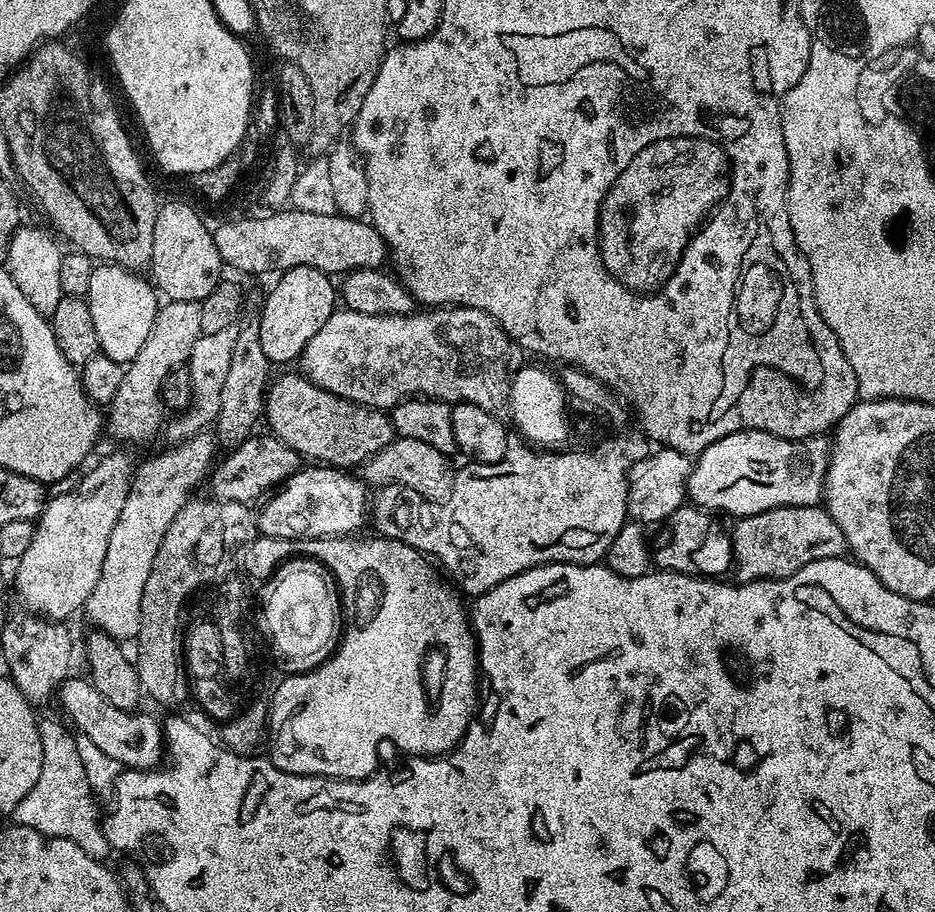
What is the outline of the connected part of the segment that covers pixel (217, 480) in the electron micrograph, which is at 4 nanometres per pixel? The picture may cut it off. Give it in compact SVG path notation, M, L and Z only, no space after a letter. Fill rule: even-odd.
M271 434L256 435L249 435L247 440L240 441L229 451L232 453L221 464L219 461L211 471L211 495L215 499L251 505L252 500L258 499L263 492L265 494L271 493L301 467L300 453L283 444L278 437Z

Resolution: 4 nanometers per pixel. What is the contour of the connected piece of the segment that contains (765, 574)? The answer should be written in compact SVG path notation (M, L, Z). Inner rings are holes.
M782 506L759 512L753 516L741 516L735 521L732 534L732 562L735 579L781 580L822 558L844 556L848 543L827 508L810 506Z

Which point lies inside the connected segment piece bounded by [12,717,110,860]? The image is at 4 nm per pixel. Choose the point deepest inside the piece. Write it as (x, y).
(61, 804)

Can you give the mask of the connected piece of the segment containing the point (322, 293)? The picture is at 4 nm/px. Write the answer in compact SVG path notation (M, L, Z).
M294 266L279 273L275 280L276 285L269 290L258 313L262 350L272 366L299 361L310 338L326 326L338 308L338 288L333 277L314 266Z

